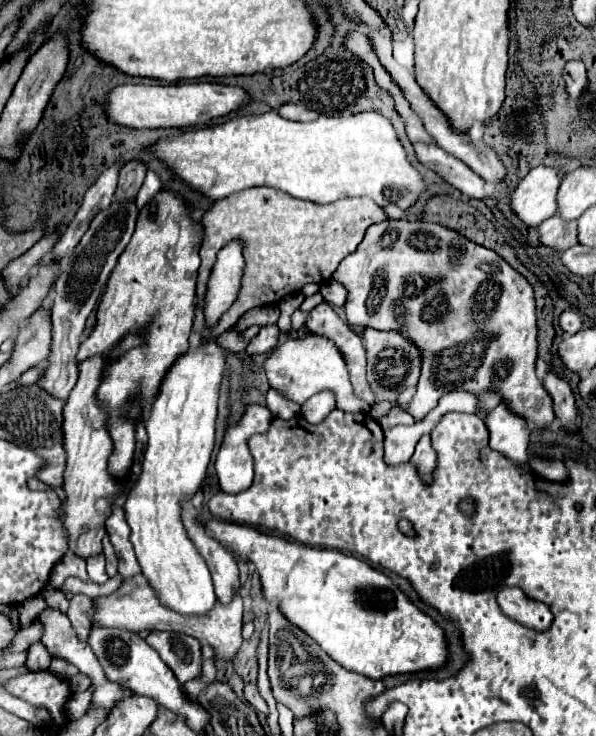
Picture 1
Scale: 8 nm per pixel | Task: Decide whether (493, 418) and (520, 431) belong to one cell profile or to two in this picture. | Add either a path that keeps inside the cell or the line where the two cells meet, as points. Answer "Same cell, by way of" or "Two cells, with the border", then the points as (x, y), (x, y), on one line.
Same cell, by way of (511, 430)

